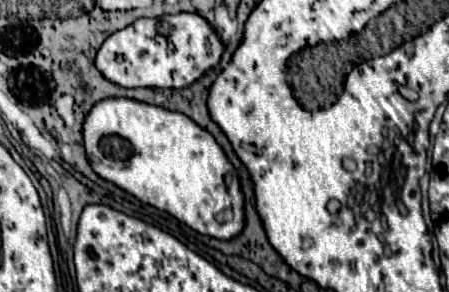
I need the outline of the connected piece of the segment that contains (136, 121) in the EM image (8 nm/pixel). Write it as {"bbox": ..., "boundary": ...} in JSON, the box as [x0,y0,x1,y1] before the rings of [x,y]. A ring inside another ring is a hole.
{"bbox":[83,99,245,241],"boundary":[[[105,99],[95,103],[93,109],[87,113],[83,125],[83,139],[93,171],[99,177],[125,189],[127,193],[135,195],[139,201],[167,211],[191,229],[203,235],[211,235],[215,239],[229,241],[243,231],[245,195],[241,191],[237,169],[227,159],[215,137],[187,115],[139,103],[133,99]]]}

